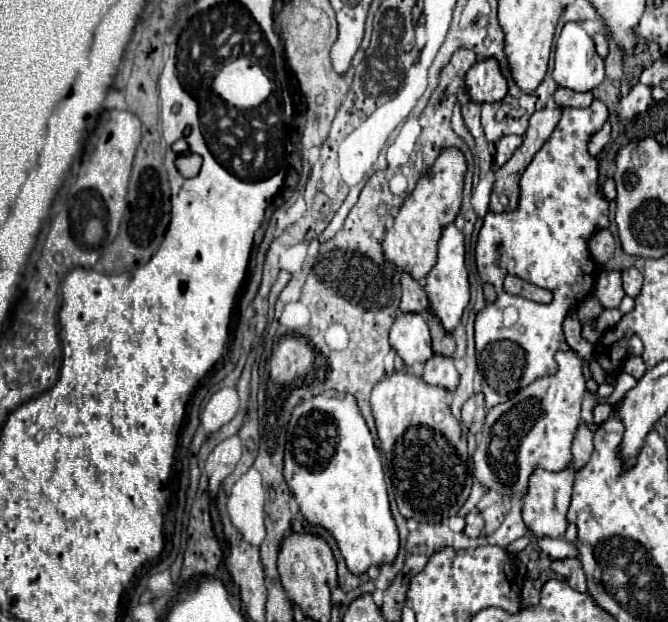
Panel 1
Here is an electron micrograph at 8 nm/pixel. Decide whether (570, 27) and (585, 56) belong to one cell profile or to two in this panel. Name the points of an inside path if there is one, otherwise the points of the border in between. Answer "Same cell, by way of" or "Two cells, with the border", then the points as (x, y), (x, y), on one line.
Same cell, by way of (581, 47)

